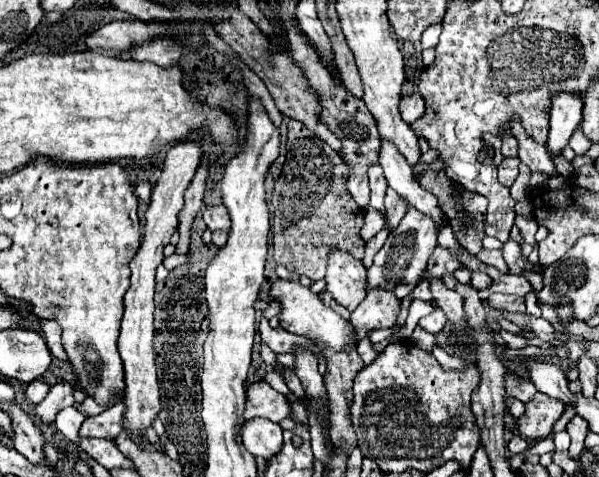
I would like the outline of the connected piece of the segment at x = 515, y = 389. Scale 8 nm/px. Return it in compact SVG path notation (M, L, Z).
M510 370L504 374L504 388L506 388L506 396L514 396L514 398L518 398L520 402L528 402L528 400L532 400L532 396L536 394L534 384L526 382L524 378L518 380L518 376L514 378Z

